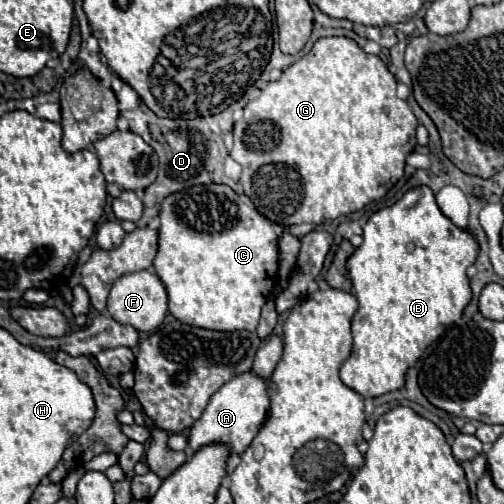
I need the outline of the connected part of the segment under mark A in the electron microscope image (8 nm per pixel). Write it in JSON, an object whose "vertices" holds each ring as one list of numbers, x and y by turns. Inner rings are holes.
{"vertices":[[252,370,238,374,210,398,202,418,190,428,188,446,198,450,204,444,224,442,232,446,232,456,238,456,242,454,242,450,246,450,246,446,250,446,250,442,262,428,268,408,270,394,266,394,266,378,258,378,258,374,254,374]]}

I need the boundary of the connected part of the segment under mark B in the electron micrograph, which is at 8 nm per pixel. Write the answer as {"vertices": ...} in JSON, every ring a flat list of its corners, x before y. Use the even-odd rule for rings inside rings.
{"vertices":[[428,186,406,192,394,206,382,208,370,216,364,226,364,242,348,260,348,274,354,284,354,294,360,302,352,318,354,346,352,354,340,368,340,380,358,392,362,398,376,398,392,390,404,388,406,372,412,368,424,350,455,325,464,308,472,300,466,268,478,256,478,242,466,230,456,228,438,208]]}

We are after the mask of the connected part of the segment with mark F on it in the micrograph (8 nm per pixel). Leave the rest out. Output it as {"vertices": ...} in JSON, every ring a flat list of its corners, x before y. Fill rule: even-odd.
{"vertices":[[154,270,132,272,132,274,126,274,114,282,110,296,108,296,108,308,106,310,120,324,130,324,138,332,154,332,166,316,168,294,166,294,162,280,158,278,158,274]]}

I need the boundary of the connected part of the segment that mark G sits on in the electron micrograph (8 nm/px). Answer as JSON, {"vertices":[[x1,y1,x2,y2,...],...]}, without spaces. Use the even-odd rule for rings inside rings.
{"vertices":[[320,38,312,50,300,58,296,64,288,66,284,72,280,72,279,79,276,81,266,81,261,74,259,79,252,85,242,98,247,100,241,114,236,114,234,122,234,144,230,150,230,156,242,166,242,176,240,184,244,188,244,194,252,200,256,210,278,224,292,226,292,224,318,224,326,220,334,220,342,214,352,214,360,208,364,208,368,202,382,198,404,174,404,160,406,156,416,148,416,126,418,120,412,114,410,106,396,96,396,78,390,74,386,64,372,54,366,54,354,40,350,38]]}

